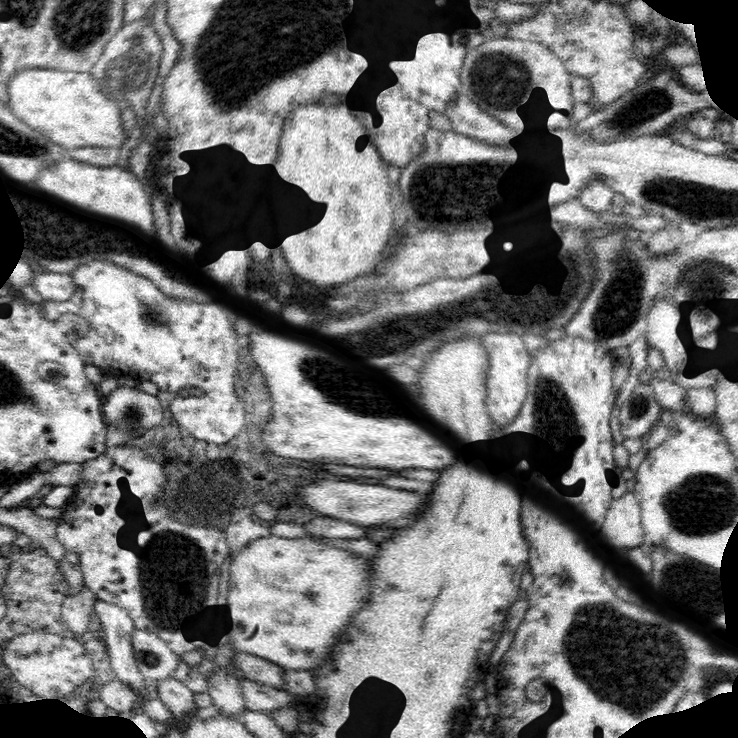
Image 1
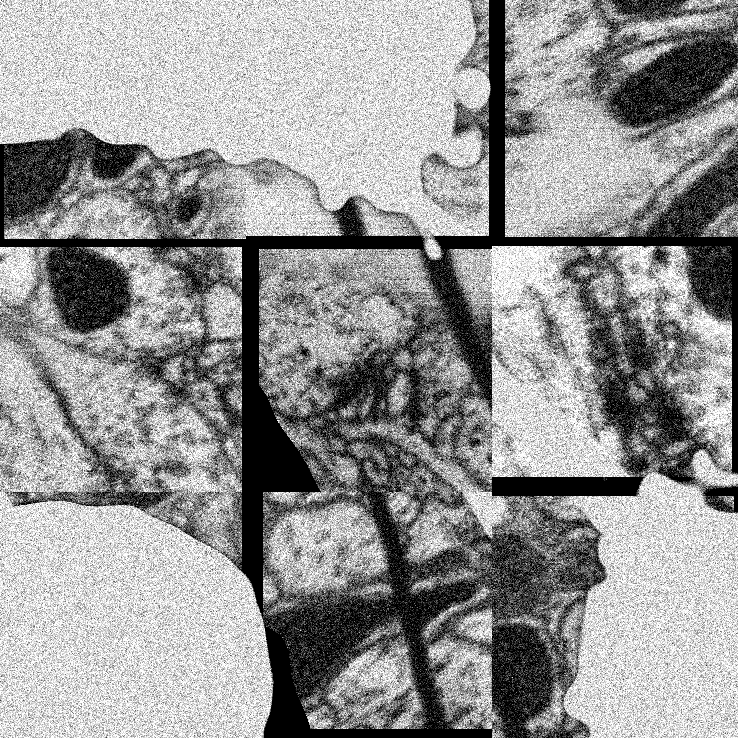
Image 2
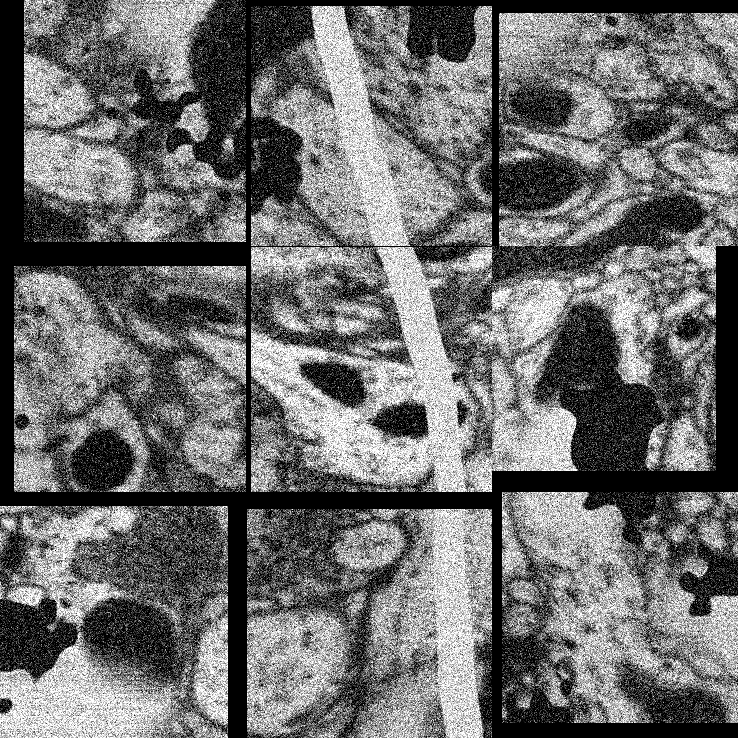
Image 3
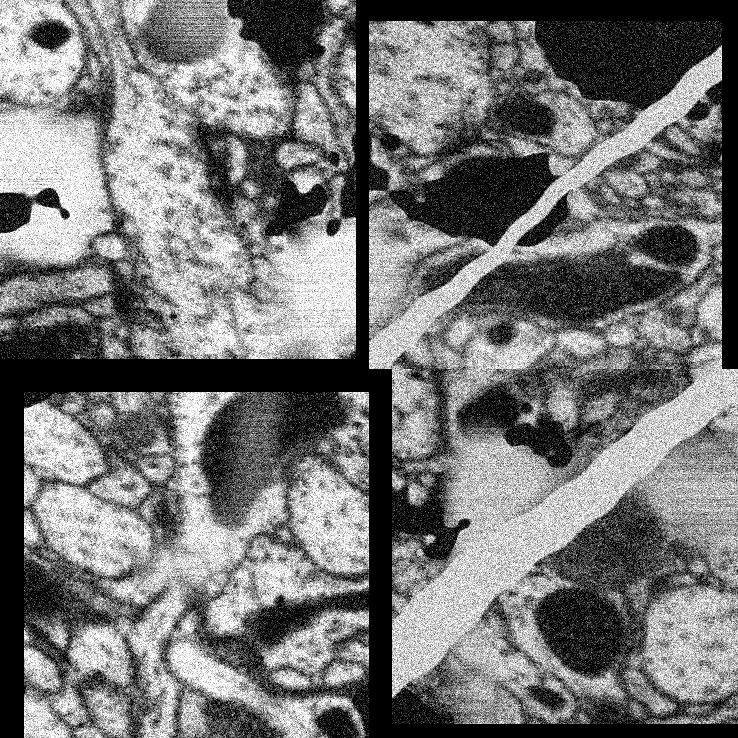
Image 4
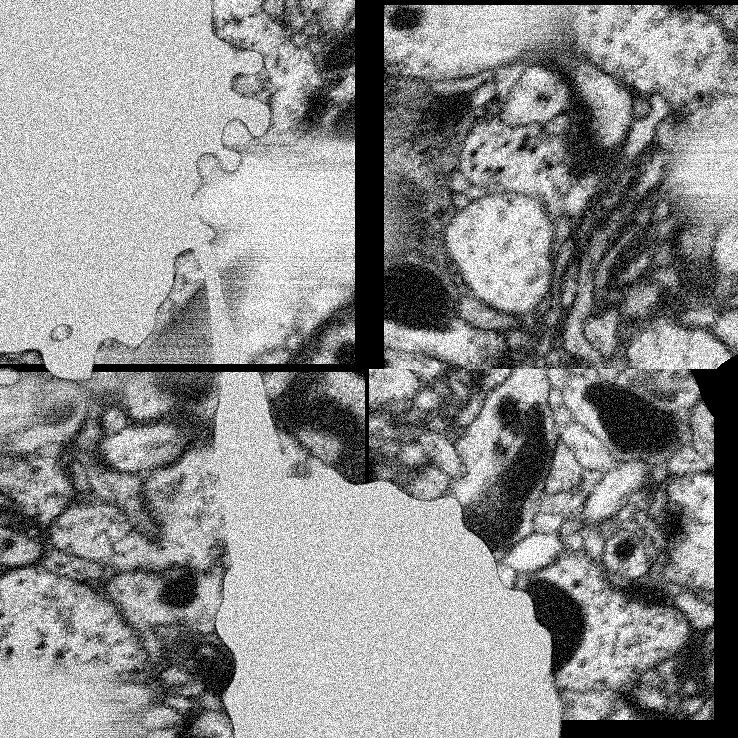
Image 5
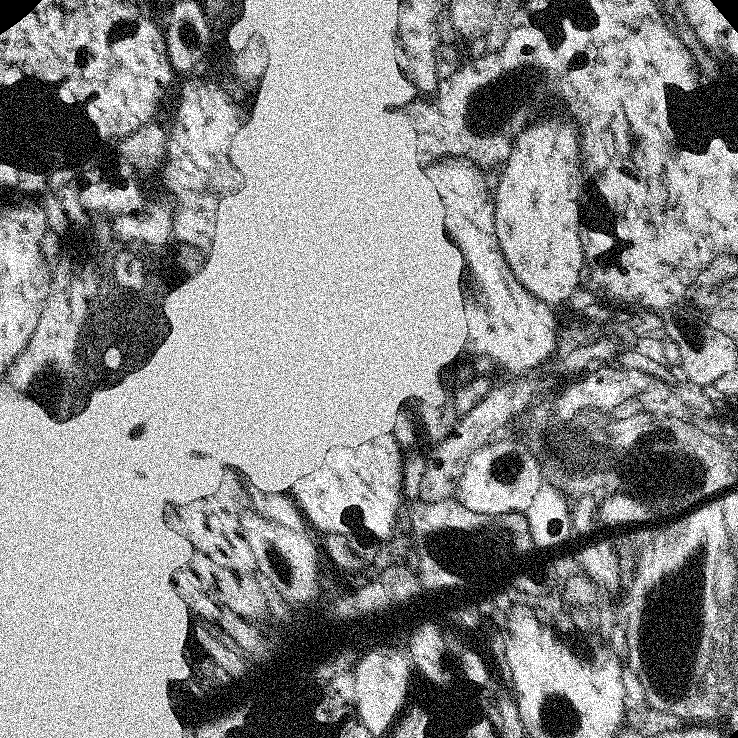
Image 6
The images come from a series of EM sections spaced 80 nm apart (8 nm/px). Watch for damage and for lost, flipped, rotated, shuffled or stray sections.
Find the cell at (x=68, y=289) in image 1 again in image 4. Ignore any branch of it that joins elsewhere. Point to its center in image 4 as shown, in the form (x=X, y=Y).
(x=46, y=675)

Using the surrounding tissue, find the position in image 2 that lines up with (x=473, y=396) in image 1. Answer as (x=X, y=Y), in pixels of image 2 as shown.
(x=233, y=538)

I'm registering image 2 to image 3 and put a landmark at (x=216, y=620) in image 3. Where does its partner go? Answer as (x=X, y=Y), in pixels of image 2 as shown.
(x=566, y=617)

